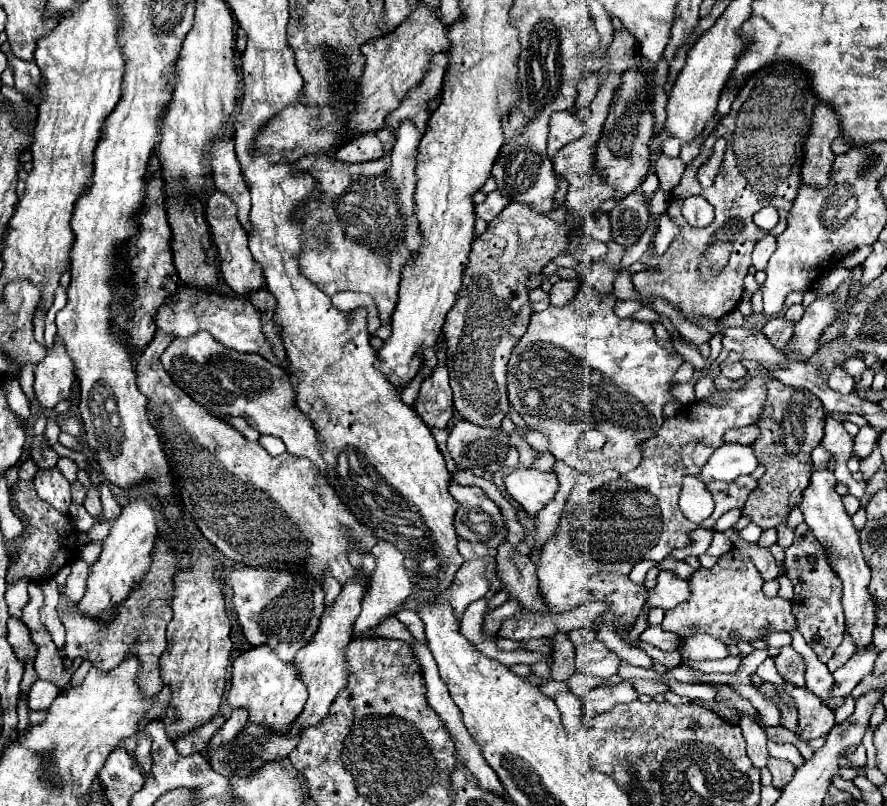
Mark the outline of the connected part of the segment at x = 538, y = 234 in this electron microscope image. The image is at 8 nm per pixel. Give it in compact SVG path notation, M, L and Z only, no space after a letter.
M510 202L496 216L496 220L488 224L486 232L474 240L470 252L470 264L464 270L462 288L458 292L458 302L448 312L444 324L444 334L448 336L448 370L450 370L450 386L454 392L454 408L464 420L484 428L500 428L502 418L510 412L510 402L506 394L506 364L512 348L524 336L532 314L526 280L530 274L540 272L556 256L566 254L570 234L572 228L566 222L558 226L548 216L538 216L524 204Z

